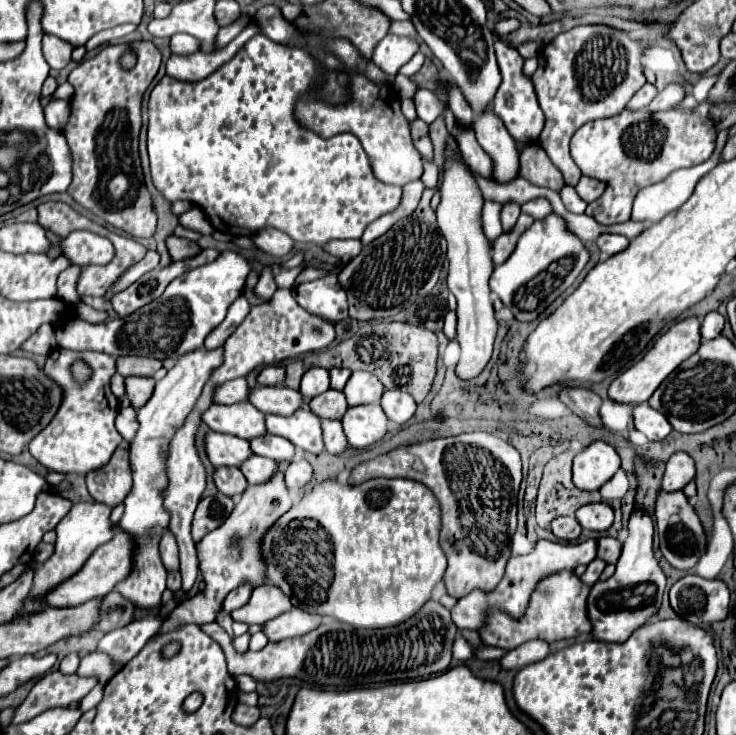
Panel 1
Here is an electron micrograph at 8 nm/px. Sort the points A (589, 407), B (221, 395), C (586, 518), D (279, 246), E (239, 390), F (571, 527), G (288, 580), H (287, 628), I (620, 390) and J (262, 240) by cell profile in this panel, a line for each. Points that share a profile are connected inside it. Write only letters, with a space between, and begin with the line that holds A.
A
B E
C
D J
F
G
H
I

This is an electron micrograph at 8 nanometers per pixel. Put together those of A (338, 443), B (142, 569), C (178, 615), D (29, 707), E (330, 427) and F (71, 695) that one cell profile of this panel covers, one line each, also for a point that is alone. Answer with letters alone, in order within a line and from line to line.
A E
B
C
D F

